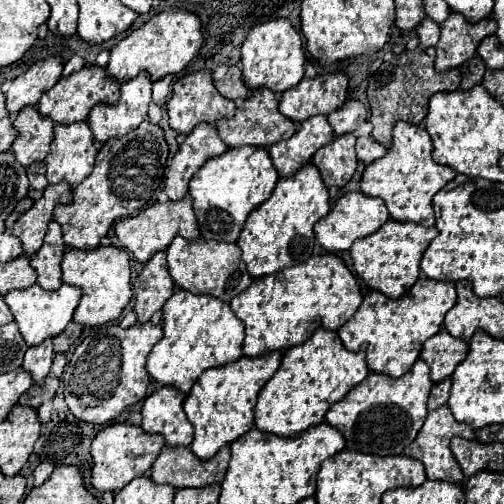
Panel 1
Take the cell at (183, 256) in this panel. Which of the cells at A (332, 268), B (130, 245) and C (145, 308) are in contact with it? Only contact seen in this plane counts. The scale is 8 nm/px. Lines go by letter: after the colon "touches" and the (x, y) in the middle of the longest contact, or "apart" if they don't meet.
A: touches (242, 292)
B: touches (184, 239)
C: touches (168, 270)

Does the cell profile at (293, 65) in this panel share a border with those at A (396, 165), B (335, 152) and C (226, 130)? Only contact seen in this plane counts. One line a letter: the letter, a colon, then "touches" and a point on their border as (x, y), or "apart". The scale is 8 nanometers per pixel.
A: apart
B: apart
C: touches (268, 89)

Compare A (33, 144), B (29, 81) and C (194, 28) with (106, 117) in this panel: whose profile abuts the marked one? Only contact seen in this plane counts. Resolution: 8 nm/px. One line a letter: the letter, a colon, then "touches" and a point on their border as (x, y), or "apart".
A: apart
B: apart
C: touches (137, 75)

